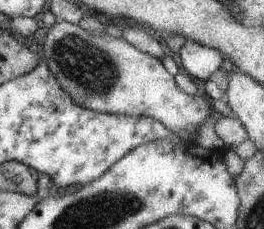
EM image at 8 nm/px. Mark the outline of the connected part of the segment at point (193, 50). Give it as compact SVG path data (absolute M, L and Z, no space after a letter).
M188 39L178 49L176 56L179 56L180 65L191 75L191 78L195 77L204 82L221 69L223 59L219 51Z

